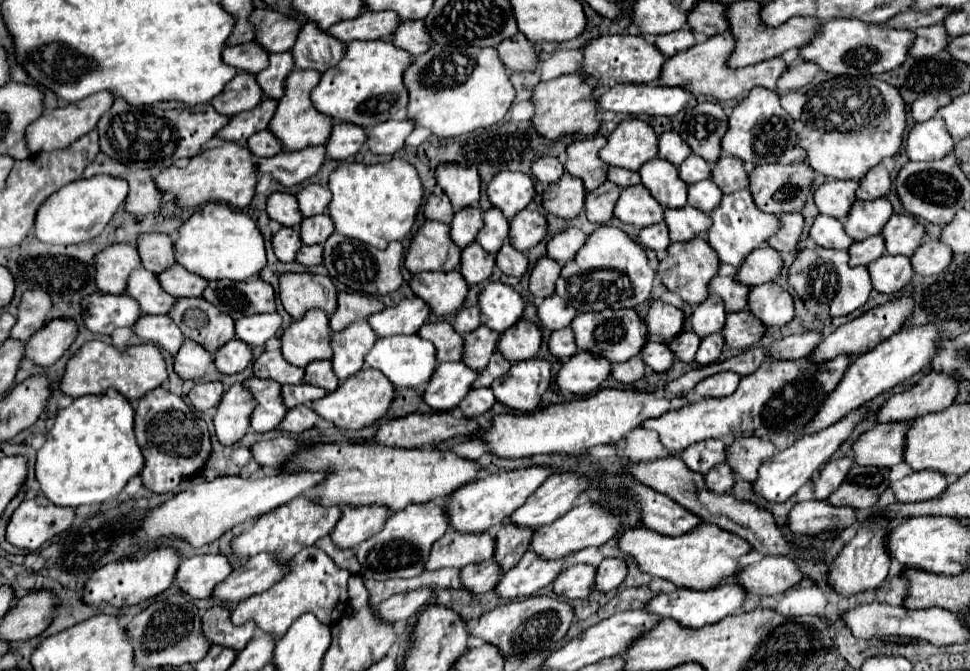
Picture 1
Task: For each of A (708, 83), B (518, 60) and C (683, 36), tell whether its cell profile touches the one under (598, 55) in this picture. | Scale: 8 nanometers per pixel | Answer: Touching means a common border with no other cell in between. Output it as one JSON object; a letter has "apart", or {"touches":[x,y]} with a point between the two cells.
{"A":{"touches":[662,68]},"B":"apart","C":{"touches":[659,49]}}

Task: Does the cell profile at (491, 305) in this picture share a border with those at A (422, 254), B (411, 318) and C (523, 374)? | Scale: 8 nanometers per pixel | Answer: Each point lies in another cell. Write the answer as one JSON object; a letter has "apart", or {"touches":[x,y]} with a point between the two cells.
{"A":"apart","B":"apart","C":"apart"}

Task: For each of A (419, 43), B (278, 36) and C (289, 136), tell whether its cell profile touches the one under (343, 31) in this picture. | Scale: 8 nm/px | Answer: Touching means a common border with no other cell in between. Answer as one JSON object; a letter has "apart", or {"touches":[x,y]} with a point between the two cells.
{"A":{"touches":[394,29]},"B":"apart","C":"apart"}

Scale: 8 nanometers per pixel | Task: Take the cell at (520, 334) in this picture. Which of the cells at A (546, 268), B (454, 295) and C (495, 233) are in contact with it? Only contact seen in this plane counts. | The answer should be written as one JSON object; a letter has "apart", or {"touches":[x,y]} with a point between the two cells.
{"A":"apart","B":"apart","C":"apart"}

